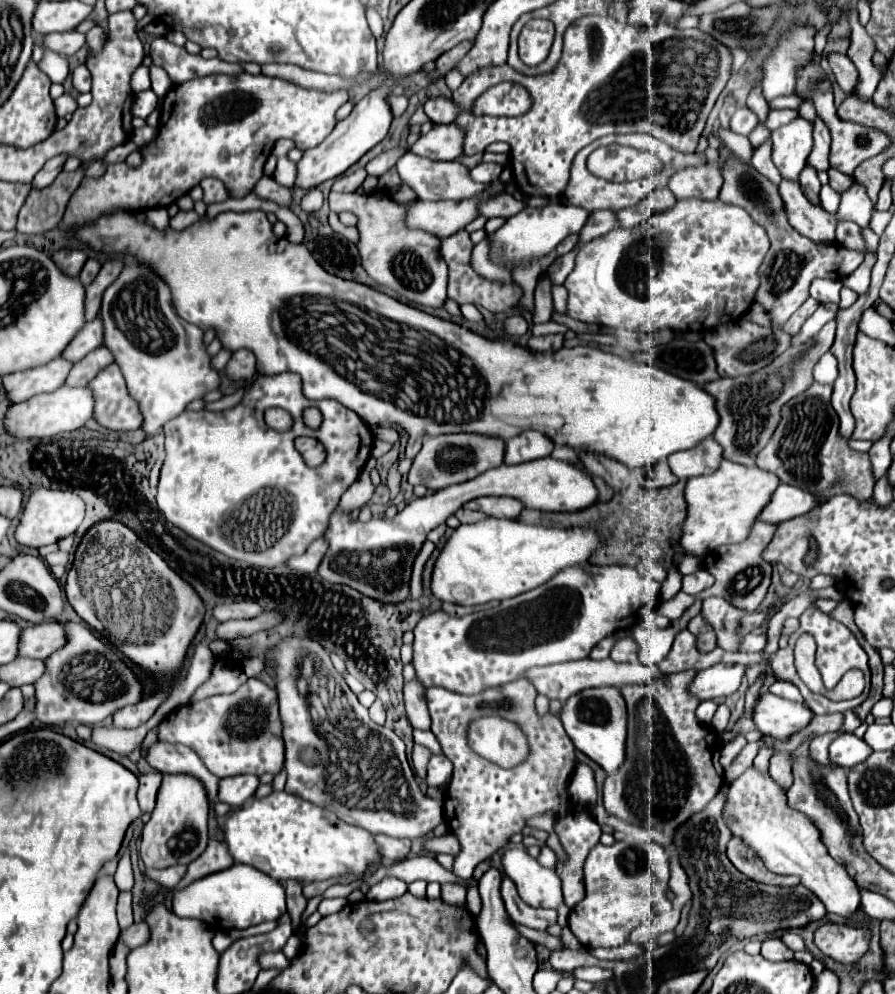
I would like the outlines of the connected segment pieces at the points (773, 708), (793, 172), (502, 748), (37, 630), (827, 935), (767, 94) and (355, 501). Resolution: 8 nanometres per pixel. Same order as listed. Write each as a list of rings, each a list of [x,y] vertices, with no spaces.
[[[772,692],[760,694],[758,702],[752,708],[752,720],[762,734],[774,738],[788,738],[796,730],[804,728],[812,718],[810,708],[774,696]]]
[[[798,116],[772,132],[772,160],[782,178],[796,178],[812,150],[812,122]]]
[[[500,716],[472,720],[468,726],[468,744],[478,756],[502,768],[514,768],[528,758],[526,734],[514,722]]]
[[[60,622],[28,626],[28,628],[22,628],[22,634],[20,634],[18,656],[44,660],[54,650],[58,650],[62,642],[66,642],[66,638],[64,638],[64,630]]]
[[[828,924],[816,930],[814,942],[826,956],[838,962],[854,964],[862,954],[866,954],[870,934],[866,928]]]
[[[794,26],[764,60],[762,94],[766,102],[776,96],[794,94],[794,80],[798,68],[806,66],[810,50],[814,48],[814,30],[810,26]]]
[[[364,470],[364,472],[360,474],[360,478],[354,482],[354,486],[350,486],[348,492],[340,498],[338,510],[344,512],[344,514],[358,512],[358,510],[370,500],[372,494],[374,494],[374,486],[372,486],[372,482],[370,482],[368,472]]]

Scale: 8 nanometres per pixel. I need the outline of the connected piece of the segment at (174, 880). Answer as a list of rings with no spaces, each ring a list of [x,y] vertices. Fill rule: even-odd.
[[[170,866],[166,870],[146,870],[146,876],[160,882],[162,886],[174,888],[186,874],[186,866]]]

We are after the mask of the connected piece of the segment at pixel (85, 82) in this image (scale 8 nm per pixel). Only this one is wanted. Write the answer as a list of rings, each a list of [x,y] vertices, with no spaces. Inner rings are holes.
[[[82,64],[78,68],[74,68],[72,72],[72,84],[78,92],[90,92],[90,72],[88,68]]]

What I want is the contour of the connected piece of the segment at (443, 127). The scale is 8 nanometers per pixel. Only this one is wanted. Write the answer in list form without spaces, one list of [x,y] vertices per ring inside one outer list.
[[[456,122],[434,124],[434,128],[428,134],[422,134],[410,150],[430,160],[456,160],[464,154],[464,138],[466,132]]]

